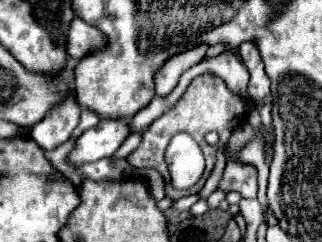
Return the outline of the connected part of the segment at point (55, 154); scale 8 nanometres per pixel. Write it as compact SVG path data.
M68 140L68 142L64 142L64 146L58 146L58 150L52 150L52 154L48 154L46 150L42 150L42 152L44 152L44 156L48 158L48 162L50 162L58 172L66 174L68 180L72 180L74 186L80 186L82 178L80 178L78 174L74 174L74 168L72 168L70 164L66 164L66 160L64 160L64 158L70 154L72 148L74 148L74 142Z

